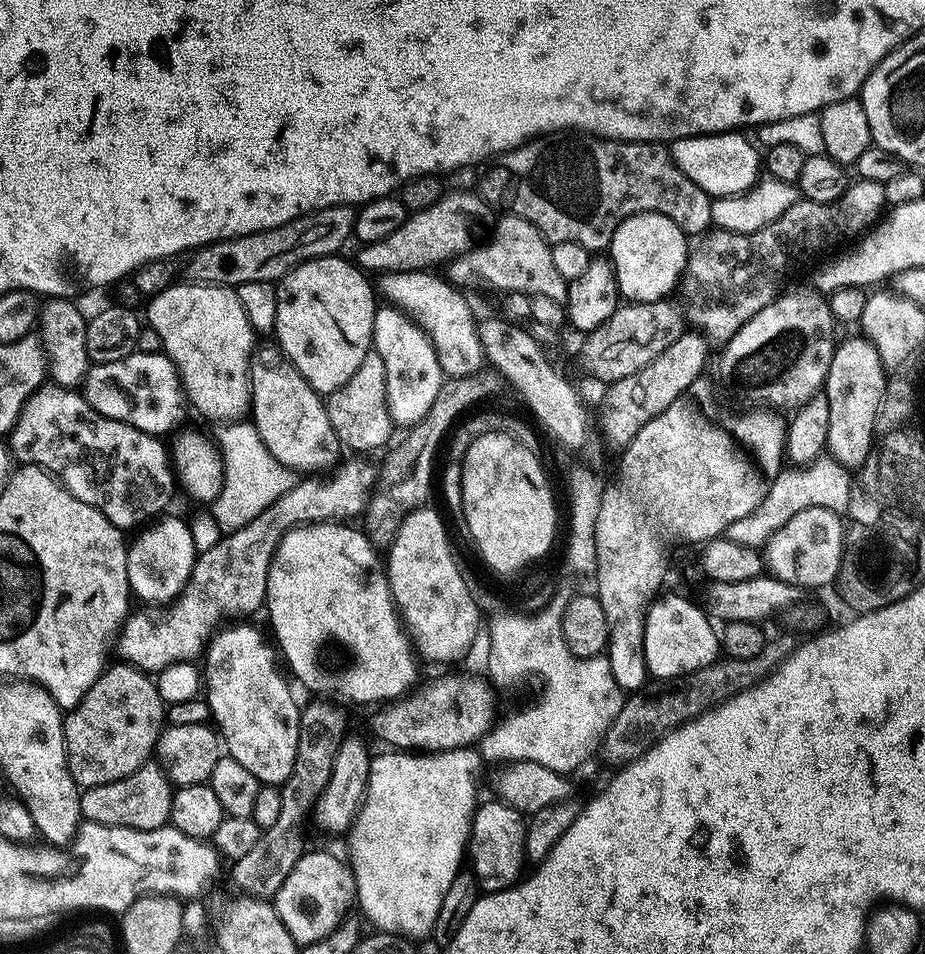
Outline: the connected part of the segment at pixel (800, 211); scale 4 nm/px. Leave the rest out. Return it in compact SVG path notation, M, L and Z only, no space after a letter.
M860 178L849 185L842 198L834 202L810 202L801 198L782 218L752 233L709 231L701 239L705 240L691 249L686 269L686 280L700 295L699 327L703 333L711 341L727 342L758 310L770 306L781 295L780 283L795 260L822 251L828 243L855 241L881 219L887 204L884 182Z

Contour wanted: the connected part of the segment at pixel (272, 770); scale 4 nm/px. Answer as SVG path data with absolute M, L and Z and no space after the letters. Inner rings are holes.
M236 622L233 628L221 627L208 641L202 656L202 684L206 692L208 688L208 711L227 755L246 766L250 774L260 779L261 785L283 786L286 778L290 778L290 770L294 770L294 758L298 754L302 708L299 703L296 705L280 673L281 665L269 637L248 623L252 622Z

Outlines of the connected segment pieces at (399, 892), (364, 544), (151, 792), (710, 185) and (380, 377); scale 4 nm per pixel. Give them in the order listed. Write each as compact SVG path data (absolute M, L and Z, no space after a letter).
M467 746L464 748L455 748L449 752L433 752L431 754L417 754L412 750L384 750L381 756L373 755L371 757L372 765L368 771L368 787L364 790L364 799L359 805L358 811L354 817L354 823L351 825L350 833L352 832L352 837L349 838L348 844L352 847L352 860L350 859L350 867L352 870L352 875L356 877L356 898L358 901L358 908L364 911L365 916L368 918L369 922L373 924L373 929L379 930L381 932L389 932L392 936L402 936L405 938L417 938L416 936L426 937L433 931L435 922L438 921L439 910L442 909L443 898L446 897L446 892L450 890L451 883L454 882L455 876L462 872L462 866L460 863L465 863L466 860L466 849L468 847L468 837L472 830L472 816L476 813L478 807L478 799L476 800L476 776L475 772L479 770L480 764L482 765L482 757L475 747Z
M329 522L326 524L302 524L298 528L292 528L288 531L287 534L282 538L282 542L278 546L278 550L276 551L276 556L272 560L272 566L270 568L270 574L268 575L268 599L266 601L266 613L268 612L268 620L272 623L272 632L271 635L274 637L276 635L275 643L278 645L279 655L282 657L283 663L287 665L289 664L292 667L292 672L294 675L300 679L300 684L304 688L309 688L310 691L313 692L313 697L319 698L324 702L335 702L340 706L349 706L348 704L376 704L372 706L380 706L385 702L395 702L401 698L404 698L409 695L417 687L418 682L416 682L416 660L418 661L417 653L414 651L413 641L410 639L409 633L406 631L405 625L402 623L402 617L396 607L396 603L394 602L394 598L392 597L392 591L390 590L390 586L388 585L388 574L385 568L385 565L382 563L381 557L380 560L376 557L376 552L374 549L373 541L369 540L367 535L359 527L356 528L348 528L347 523L344 522Z
M159 763L142 765L134 774L106 786L94 786L80 793L80 814L89 824L122 826L134 830L154 830L165 827L172 819L174 785Z
M736 130L688 136L686 139L673 141L670 151L677 166L709 196L734 196L752 188L762 172L762 156L759 149L757 152L743 136L743 133Z
M375 350L362 358L362 366L354 370L350 382L327 397L326 407L330 418L330 426L345 449L353 448L356 454L372 454L392 436L394 425L392 415L386 402L386 365Z

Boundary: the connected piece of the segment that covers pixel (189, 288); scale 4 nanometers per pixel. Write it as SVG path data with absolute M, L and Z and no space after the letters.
M177 282L155 293L148 304L147 327L158 330L164 355L171 358L184 383L188 403L208 420L236 422L249 411L252 390L248 367L254 333L238 302L235 287L199 282Z

